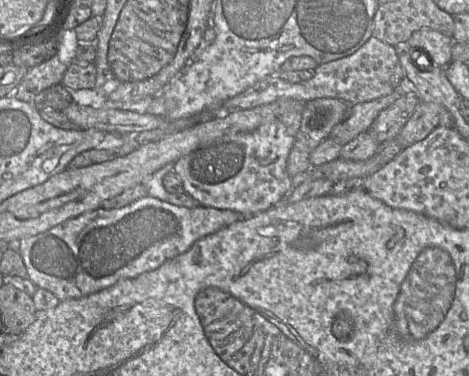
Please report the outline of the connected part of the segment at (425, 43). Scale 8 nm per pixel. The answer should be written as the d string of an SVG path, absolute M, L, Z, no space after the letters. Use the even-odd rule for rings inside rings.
M422 28L414 32L410 38L401 43L397 50L410 52L412 49L419 50L420 54L428 54L433 66L445 69L452 61L453 38L431 28Z

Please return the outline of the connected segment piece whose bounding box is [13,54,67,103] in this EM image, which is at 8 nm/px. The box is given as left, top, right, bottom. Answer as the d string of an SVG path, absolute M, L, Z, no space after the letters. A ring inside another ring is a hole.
M56 54L49 60L30 68L13 95L21 101L30 103L44 89L61 83L66 69L67 65L63 64Z

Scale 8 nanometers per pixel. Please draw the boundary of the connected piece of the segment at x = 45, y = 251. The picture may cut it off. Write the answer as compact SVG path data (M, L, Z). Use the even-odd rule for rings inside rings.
M148 195L122 208L85 212L46 232L22 238L15 246L22 256L27 277L62 302L89 296L121 279L155 270L188 251L201 238L244 217L229 209L175 206Z

